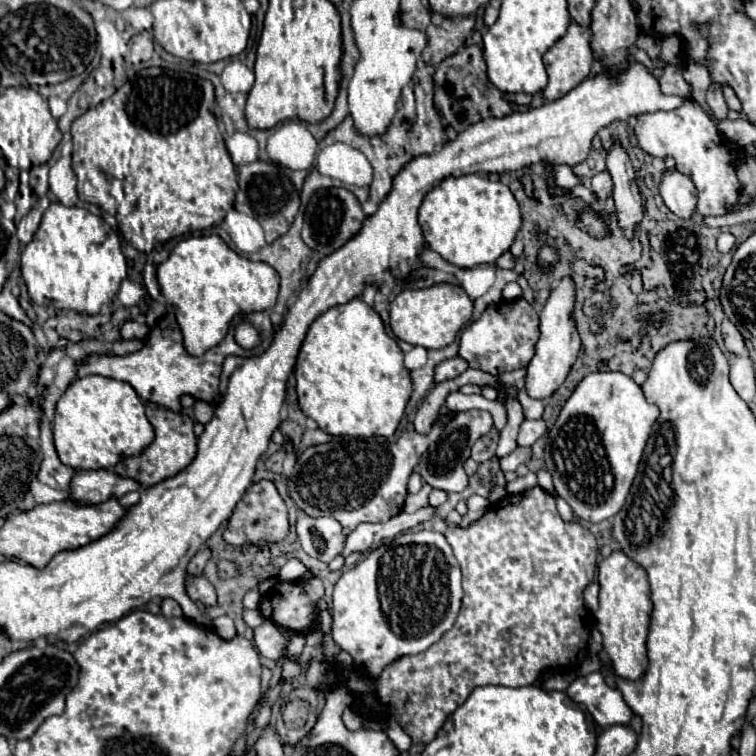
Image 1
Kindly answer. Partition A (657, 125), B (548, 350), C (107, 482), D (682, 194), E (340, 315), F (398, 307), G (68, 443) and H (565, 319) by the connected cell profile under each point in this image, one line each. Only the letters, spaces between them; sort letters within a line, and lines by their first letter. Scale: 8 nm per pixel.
A
B H
C
D
E
F
G

